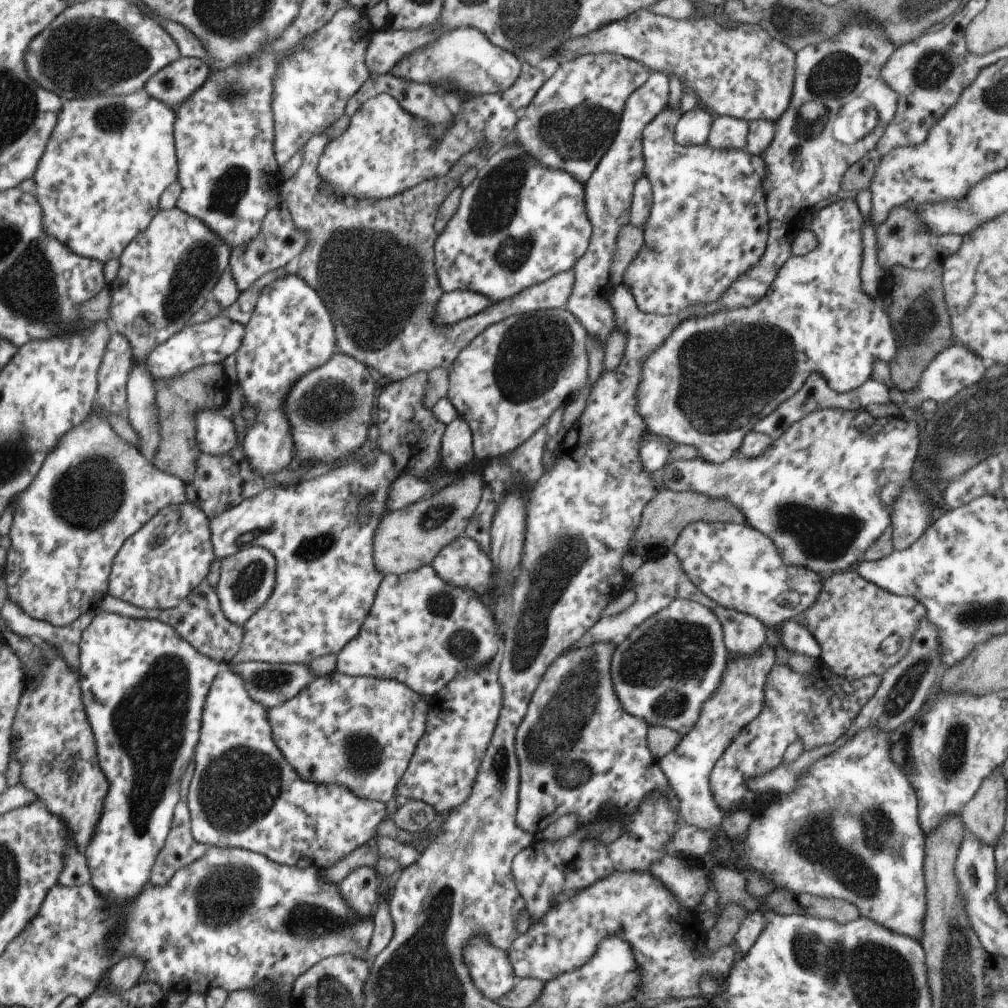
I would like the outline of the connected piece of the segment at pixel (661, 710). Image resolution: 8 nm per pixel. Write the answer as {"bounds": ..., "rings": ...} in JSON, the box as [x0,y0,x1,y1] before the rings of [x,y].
{"bounds":[610,599,728,736],"rings":[[[676,599],[641,622],[621,643],[616,644],[610,672],[616,696],[626,712],[642,718],[648,726],[673,728],[683,736],[695,725],[701,706],[718,688],[728,657],[723,626],[718,617],[699,602]]]}

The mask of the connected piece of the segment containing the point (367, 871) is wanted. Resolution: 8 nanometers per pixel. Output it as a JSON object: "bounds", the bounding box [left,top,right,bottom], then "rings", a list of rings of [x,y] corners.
{"bounds":[339,867,381,917],"rings":[[[358,867],[351,870],[339,884],[344,900],[355,910],[359,917],[370,916],[372,904],[378,902],[378,887],[381,880],[372,867]]]}

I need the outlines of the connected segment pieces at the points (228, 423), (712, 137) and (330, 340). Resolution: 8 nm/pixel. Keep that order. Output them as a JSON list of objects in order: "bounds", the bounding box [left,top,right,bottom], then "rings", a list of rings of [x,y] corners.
[{"bounds":[195,407,237,457],"rings":[[[227,407],[214,411],[201,411],[195,418],[197,442],[202,453],[223,457],[237,446],[235,424]]]},{"bounds":[707,115,749,150],"rings":[[[722,115],[712,123],[707,144],[716,150],[745,150],[749,122],[744,119]]]},{"bounds":[235,275,337,477],"rings":[[[286,275],[267,284],[258,297],[255,309],[246,326],[246,336],[235,352],[236,384],[243,390],[246,403],[257,410],[255,424],[243,436],[241,449],[251,468],[261,477],[275,475],[288,469],[294,460],[291,426],[284,415],[284,399],[292,383],[303,374],[322,366],[337,350],[332,314],[325,309],[319,294],[298,275]]]}]

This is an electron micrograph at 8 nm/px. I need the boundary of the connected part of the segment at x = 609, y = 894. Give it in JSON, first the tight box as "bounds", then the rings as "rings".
{"bounds":[507,873,735,1003],"rings":[[[614,873],[587,889],[565,893],[540,923],[532,923],[528,932],[519,934],[516,940],[511,942],[507,954],[518,979],[530,977],[546,982],[588,962],[597,944],[608,935],[619,936],[630,943],[643,980],[641,990],[633,999],[639,1003],[670,997],[700,996],[699,980],[704,975],[715,979],[726,978],[735,959],[734,950],[730,945],[717,951],[709,951],[705,943],[706,931],[700,916],[683,909],[662,881],[658,881],[651,874],[638,873]]]}

